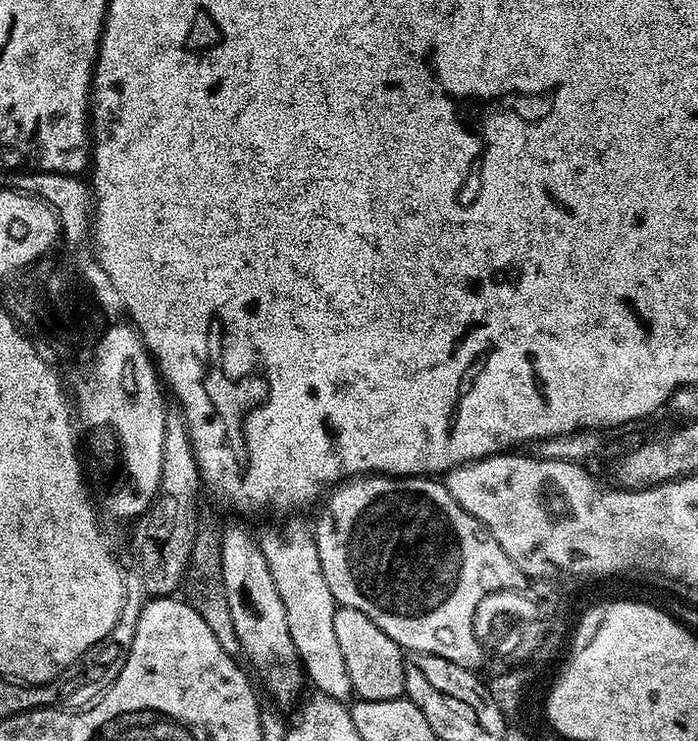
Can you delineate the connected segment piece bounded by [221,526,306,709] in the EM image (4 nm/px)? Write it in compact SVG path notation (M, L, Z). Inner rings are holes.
M225 527L221 534L221 562L226 602L240 640L240 651L248 655L249 662L256 667L268 691L267 699L281 709L291 709L301 699L300 691L304 684L306 688L306 677L290 638L290 626L286 626L286 606L282 606L282 598L278 598L259 539L244 528Z

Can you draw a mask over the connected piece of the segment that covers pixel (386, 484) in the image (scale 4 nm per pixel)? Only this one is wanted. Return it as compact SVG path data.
M353 476L335 485L323 497L320 506L320 517L314 523L314 535L318 558L322 562L322 574L326 574L326 586L330 586L330 594L334 594L337 605L362 610L366 618L370 618L383 632L390 634L390 638L394 638L394 642L409 653L438 655L463 668L475 669L480 658L480 648L476 648L476 640L472 640L472 583L480 581L480 572L504 572L504 584L509 594L522 591L526 583L524 572L518 570L518 566L514 566L510 558L506 558L506 550L502 550L502 546L494 542L494 538L480 525L478 518L466 514L466 510L462 510L462 506L454 502L450 490L439 479L426 476Z

